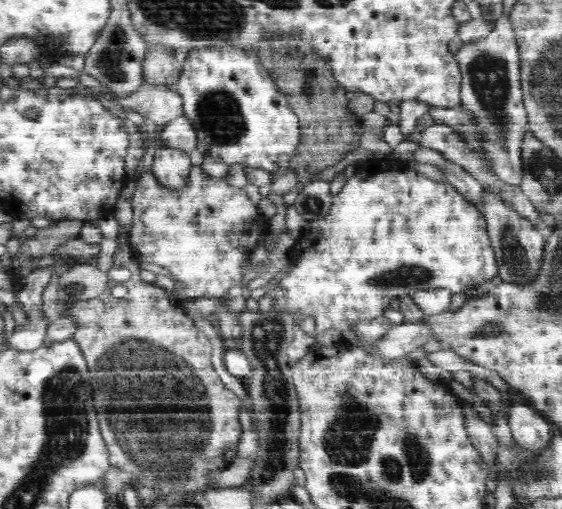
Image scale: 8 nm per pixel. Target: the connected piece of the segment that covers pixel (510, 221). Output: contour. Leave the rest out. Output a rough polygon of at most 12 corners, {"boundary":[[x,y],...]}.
{"boundary":[[488,188],[482,205],[502,282],[532,283],[546,239]]}

